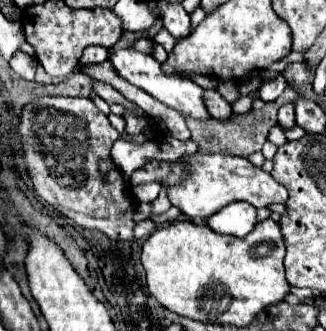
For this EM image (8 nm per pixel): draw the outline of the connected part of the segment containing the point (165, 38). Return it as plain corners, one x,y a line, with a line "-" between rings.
162,27
162,30
153,38
153,41
162,45
168,53
173,50
177,43
176,39
164,27

